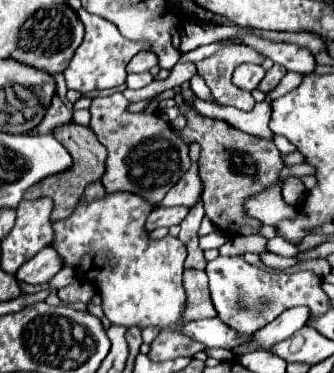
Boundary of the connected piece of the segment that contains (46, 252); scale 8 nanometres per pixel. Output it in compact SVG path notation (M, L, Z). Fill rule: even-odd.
M53 247L41 249L33 259L23 263L17 271L19 279L27 281L49 281L61 269L61 259L57 259L57 251Z

